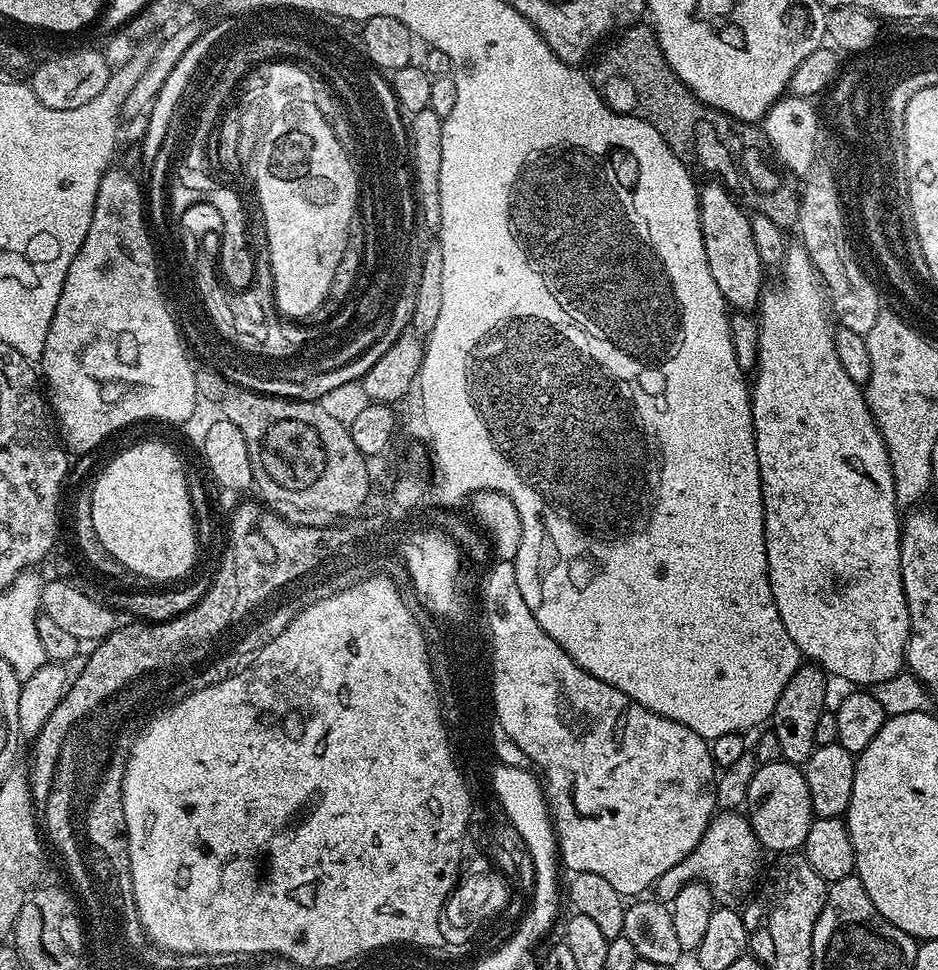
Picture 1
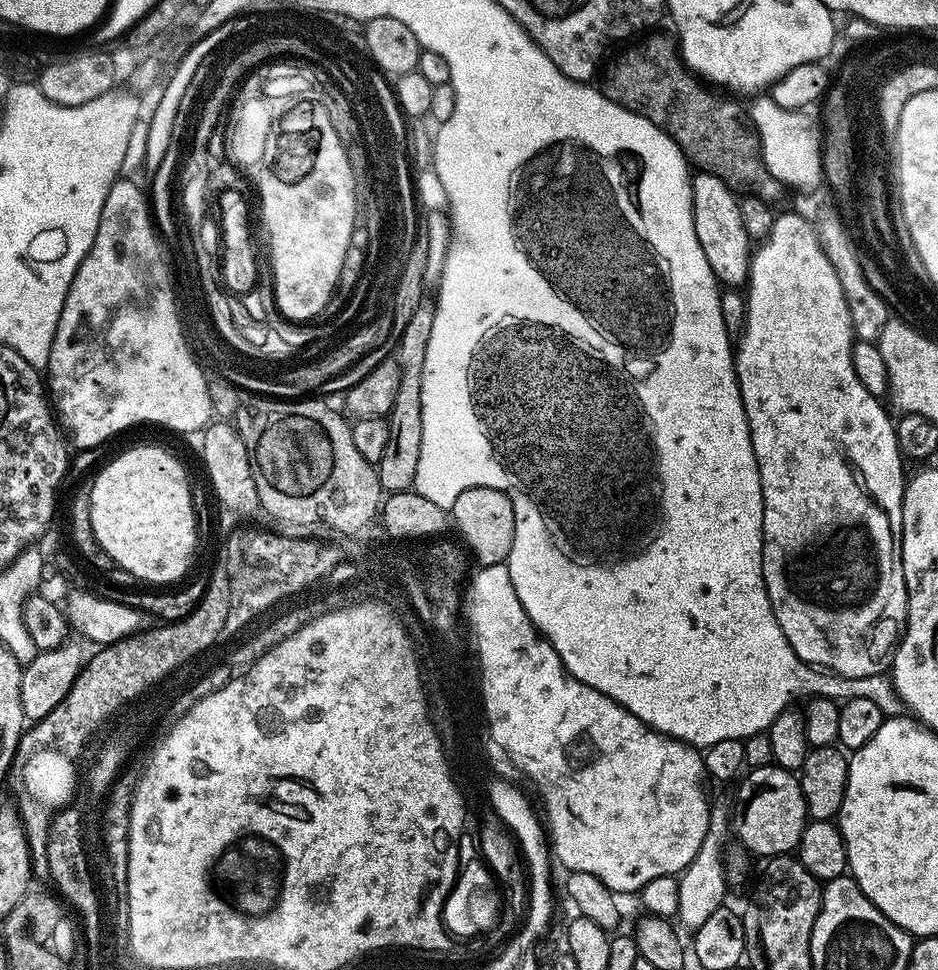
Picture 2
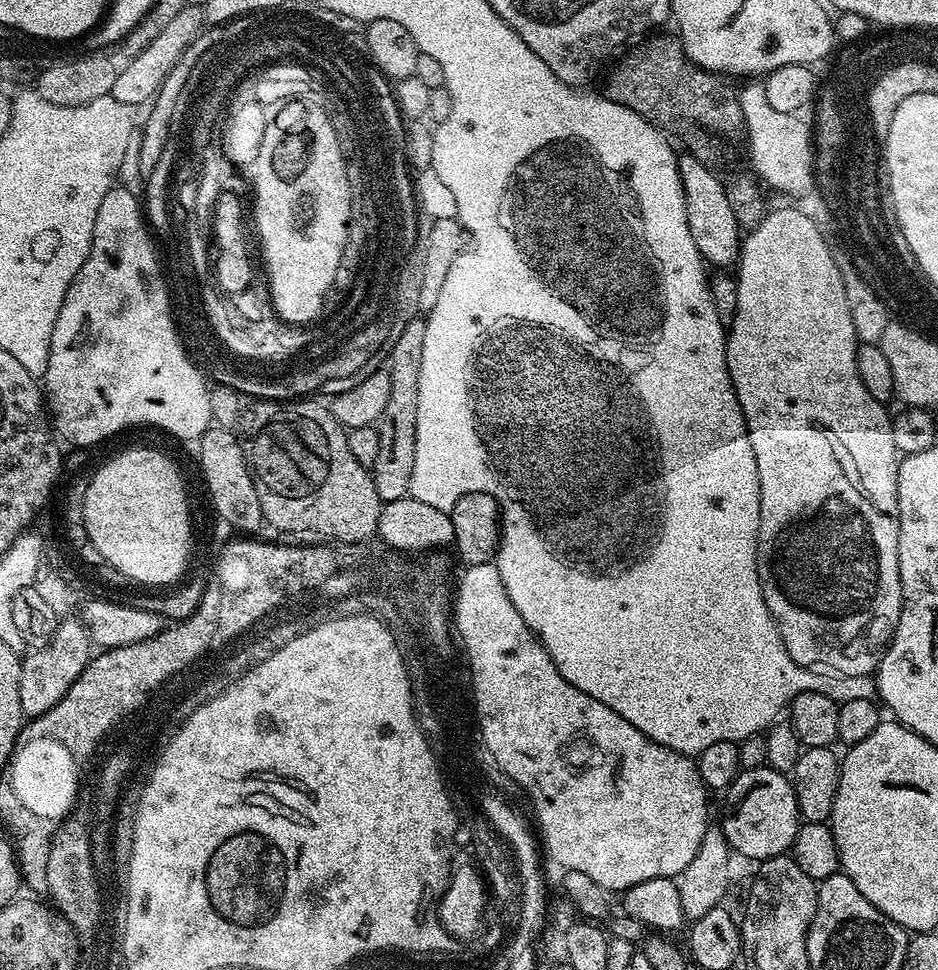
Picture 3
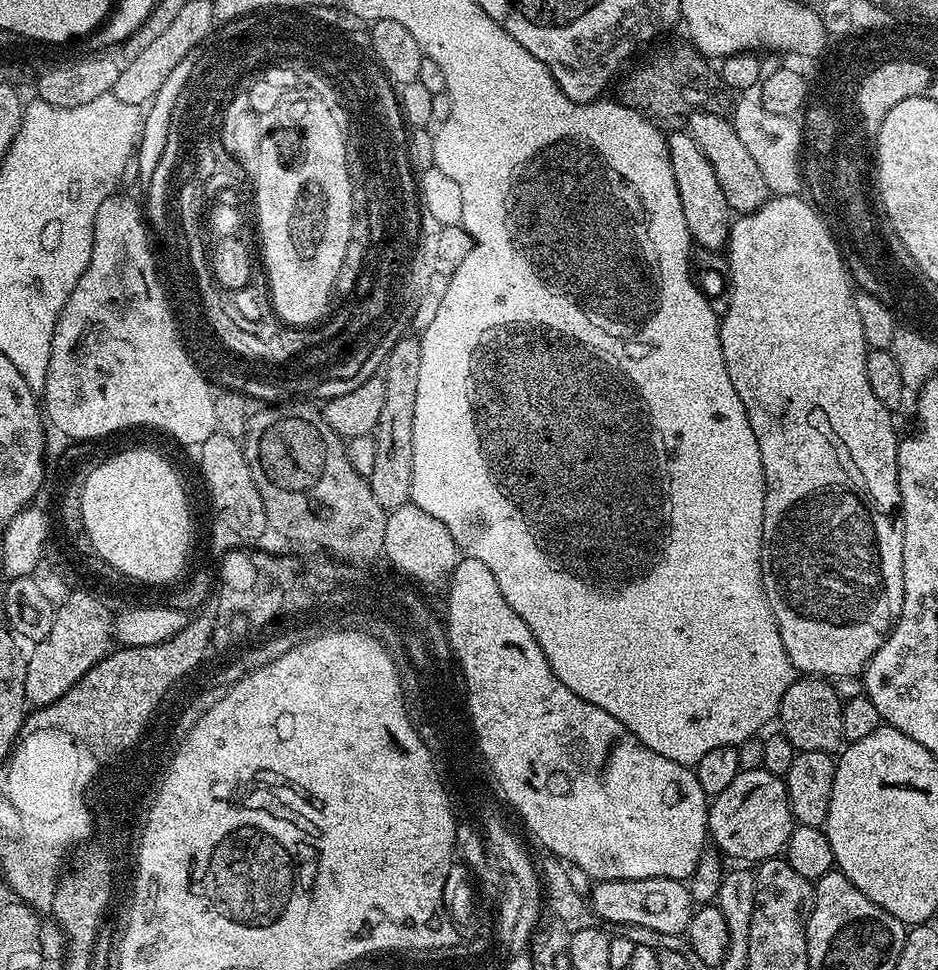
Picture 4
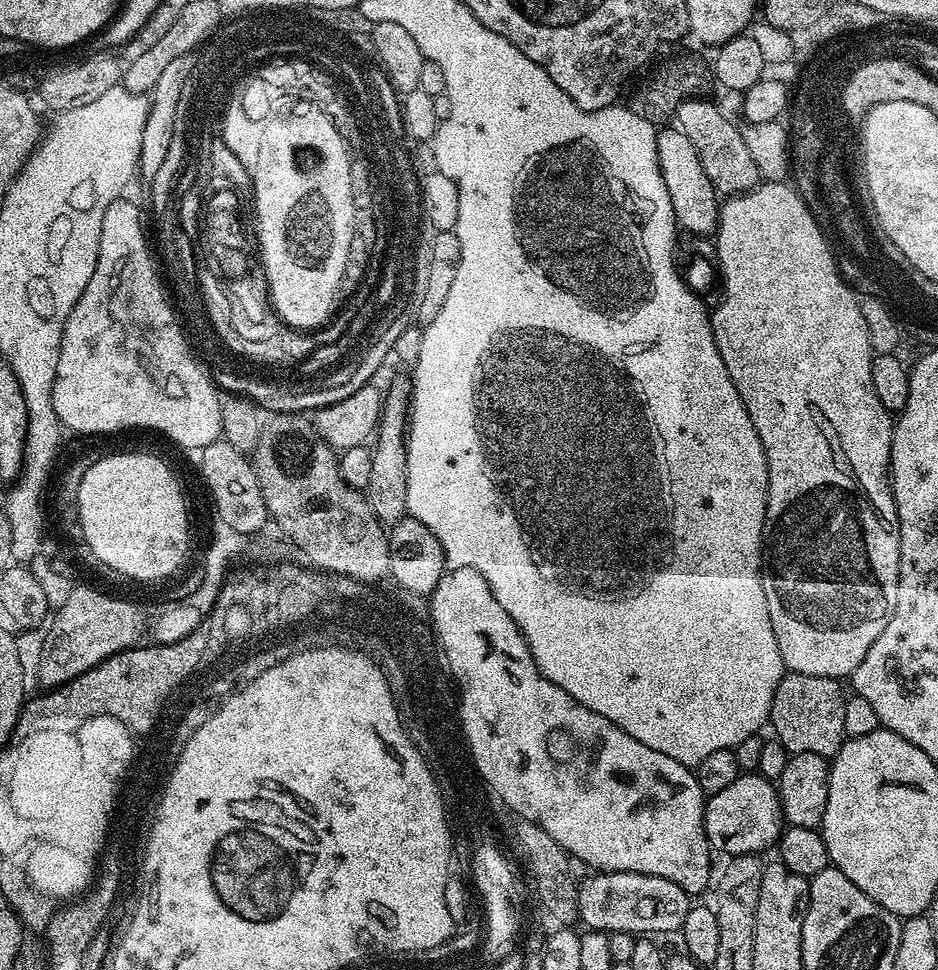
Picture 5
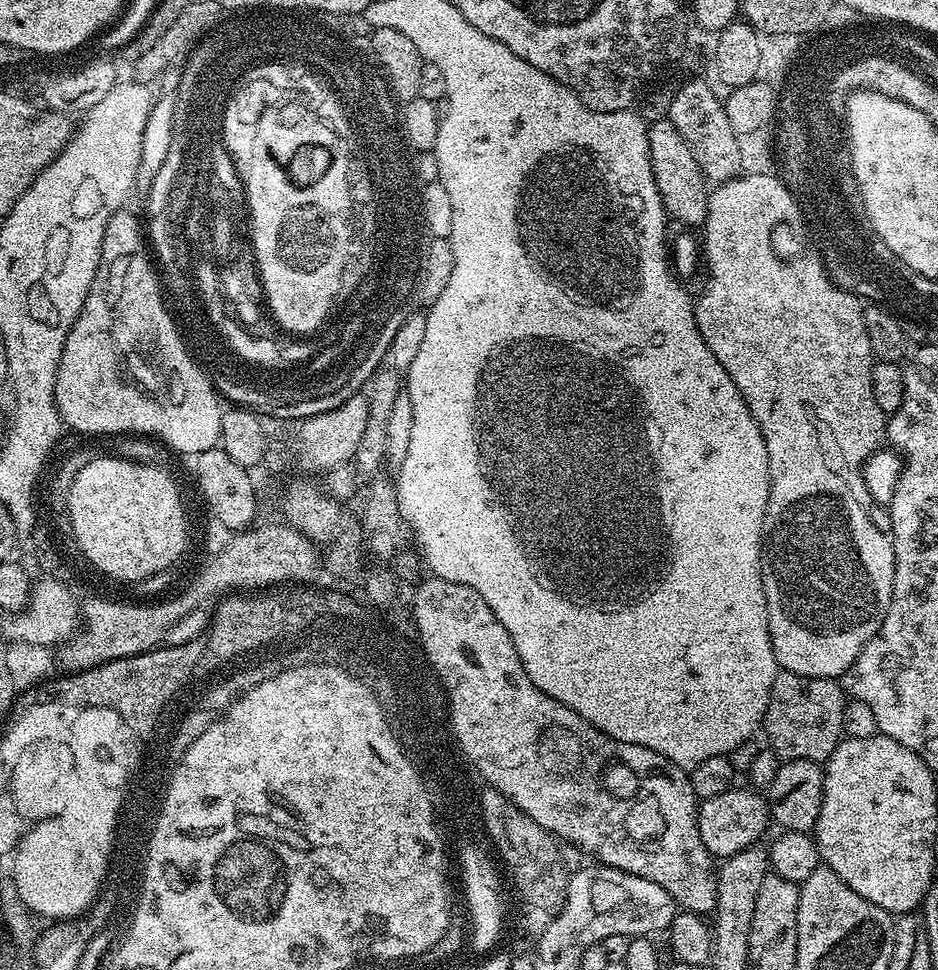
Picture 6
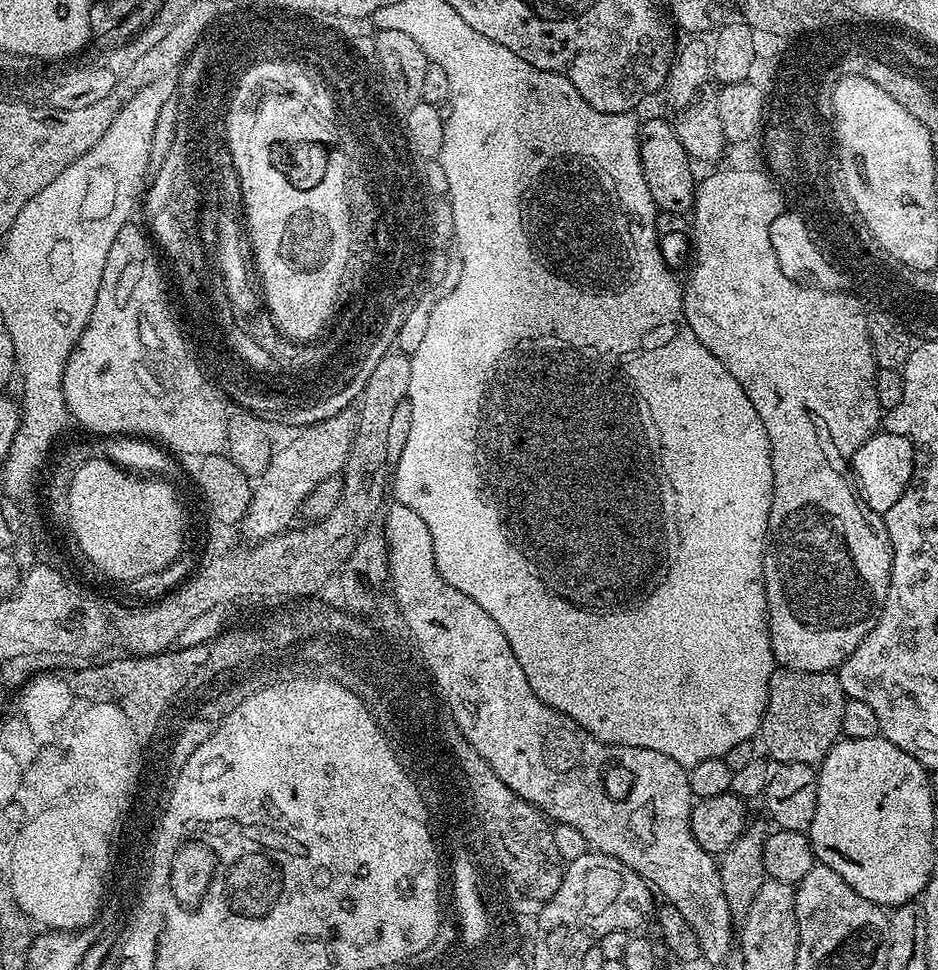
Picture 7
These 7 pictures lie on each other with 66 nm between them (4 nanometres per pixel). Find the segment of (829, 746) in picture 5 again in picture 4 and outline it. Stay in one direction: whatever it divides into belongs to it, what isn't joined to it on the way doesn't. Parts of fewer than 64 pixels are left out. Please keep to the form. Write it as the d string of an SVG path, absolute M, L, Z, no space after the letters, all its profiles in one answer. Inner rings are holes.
M798 678L792 683L790 690L780 696L779 731L797 752L835 753L845 743L842 734L843 709L839 694L827 679Z

